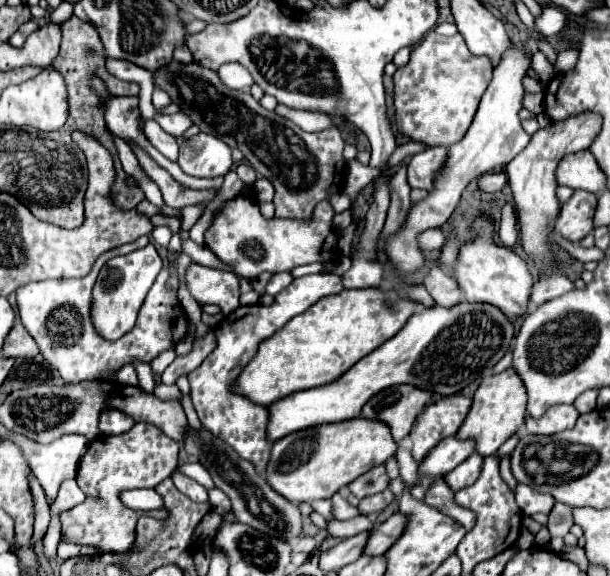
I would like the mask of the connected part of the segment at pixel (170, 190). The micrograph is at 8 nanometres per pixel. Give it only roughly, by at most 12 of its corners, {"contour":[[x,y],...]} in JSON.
{"contour":[[127,144],[171,208],[183,208],[217,190],[183,188],[141,146]]}

